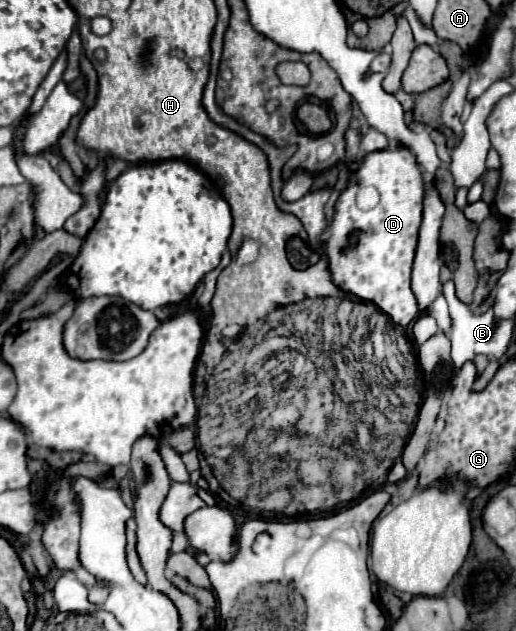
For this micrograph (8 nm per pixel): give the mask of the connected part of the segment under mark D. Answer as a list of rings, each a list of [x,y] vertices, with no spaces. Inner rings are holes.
[[[396,144],[394,148],[368,152],[362,160],[344,162],[344,168],[350,174],[350,180],[338,196],[334,218],[330,222],[330,236],[322,246],[332,282],[342,292],[376,304],[394,320],[394,324],[408,326],[418,314],[418,300],[410,288],[410,272],[422,222],[424,197],[424,182],[416,156],[408,146]],[[368,186],[378,190],[380,200],[374,208],[360,210],[358,192]],[[352,230],[360,232],[360,242],[356,248],[344,252],[346,238]]]

